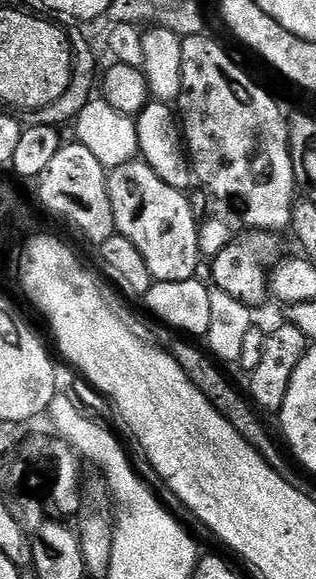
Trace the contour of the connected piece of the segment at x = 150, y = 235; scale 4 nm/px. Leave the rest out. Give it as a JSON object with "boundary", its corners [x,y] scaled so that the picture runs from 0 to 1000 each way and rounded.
{"boundary":[[[430,273],[402,283],[354,290],[339,299],[345,349],[358,356],[364,399],[408,411],[478,468],[481,485],[585,487],[617,482],[630,435],[633,389],[582,333],[509,314],[478,288]]]}

